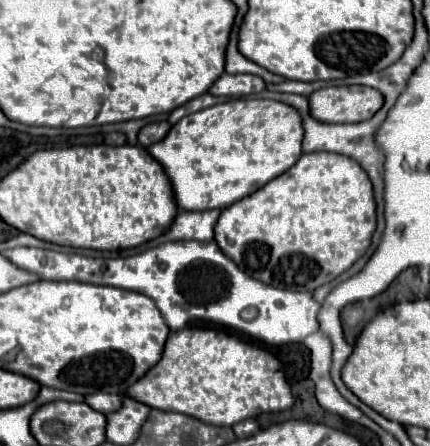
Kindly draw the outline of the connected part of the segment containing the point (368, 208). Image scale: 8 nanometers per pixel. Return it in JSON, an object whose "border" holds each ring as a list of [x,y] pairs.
{"border":[[[313,152],[303,154],[293,168],[257,192],[225,208],[215,226],[215,240],[223,254],[227,254],[245,274],[277,288],[313,292],[349,270],[367,252],[377,228],[375,212],[373,186],[355,160],[333,152]]]}

